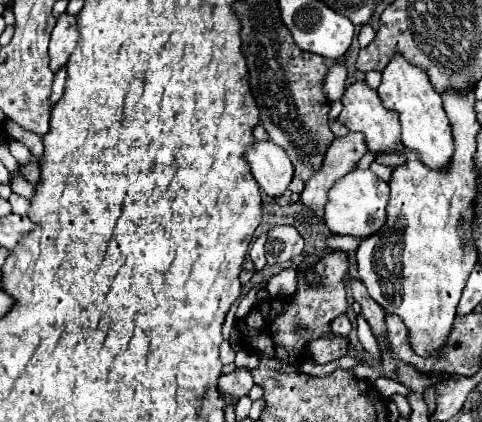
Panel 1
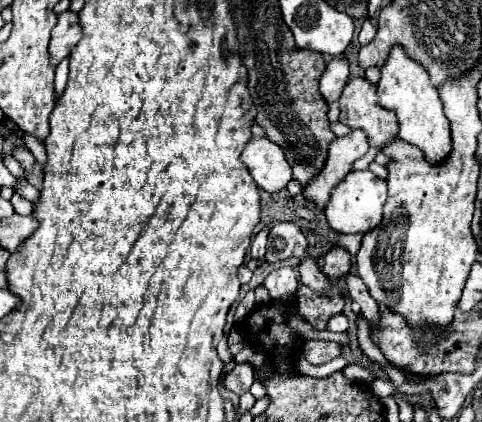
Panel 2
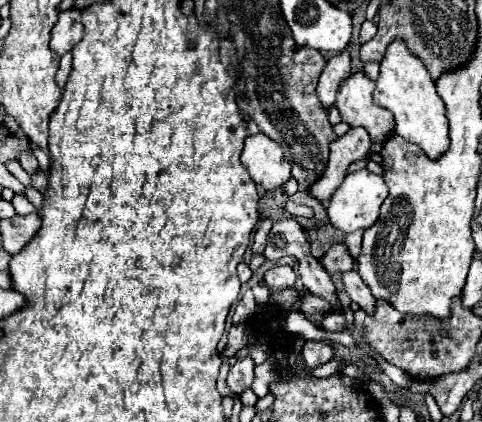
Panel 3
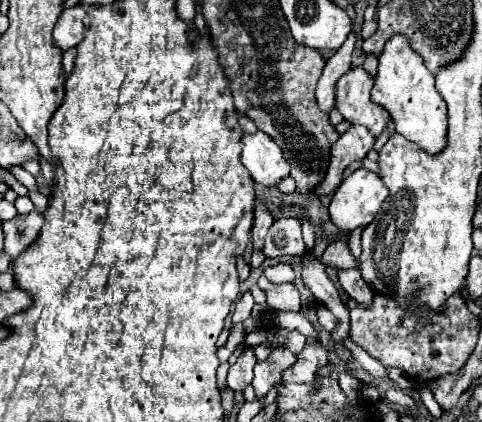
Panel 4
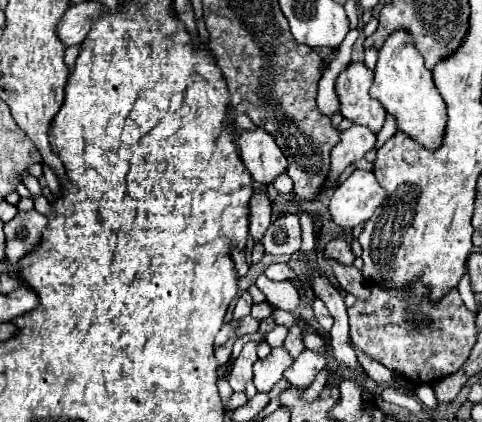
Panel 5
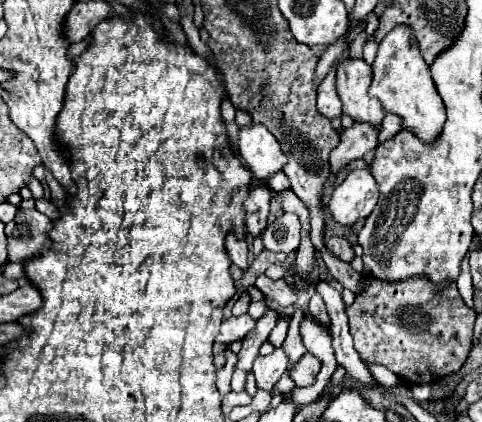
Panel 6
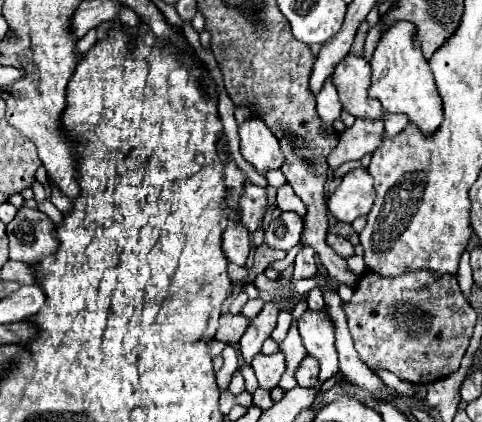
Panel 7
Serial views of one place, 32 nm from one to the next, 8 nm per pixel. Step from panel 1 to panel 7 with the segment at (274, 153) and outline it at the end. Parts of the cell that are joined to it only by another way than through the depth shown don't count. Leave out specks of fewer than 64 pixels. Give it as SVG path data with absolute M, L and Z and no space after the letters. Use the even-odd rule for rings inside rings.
M250 116L244 124L240 124L240 152L242 156L260 172L280 168L284 156L280 152L280 144L262 118Z

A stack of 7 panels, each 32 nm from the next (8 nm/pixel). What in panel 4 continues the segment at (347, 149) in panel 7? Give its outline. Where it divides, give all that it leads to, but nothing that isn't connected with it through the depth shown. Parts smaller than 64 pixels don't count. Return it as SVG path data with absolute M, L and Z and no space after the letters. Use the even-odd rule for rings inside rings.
M352 126L348 132L344 132L340 136L340 140L330 150L328 176L326 176L324 184L320 184L320 188L316 188L316 194L334 192L338 188L338 184L340 184L344 168L350 162L362 160L372 150L374 142L376 142L376 138L372 138L368 128L364 128L364 126Z

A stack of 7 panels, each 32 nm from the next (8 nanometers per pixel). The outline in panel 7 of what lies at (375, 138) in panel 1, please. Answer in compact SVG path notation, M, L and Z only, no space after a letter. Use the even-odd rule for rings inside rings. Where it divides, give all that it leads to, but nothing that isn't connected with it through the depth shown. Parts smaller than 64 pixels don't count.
M356 54L344 56L332 74L332 84L338 90L342 108L356 118L382 118L384 110L380 102L368 96L370 88L370 64Z

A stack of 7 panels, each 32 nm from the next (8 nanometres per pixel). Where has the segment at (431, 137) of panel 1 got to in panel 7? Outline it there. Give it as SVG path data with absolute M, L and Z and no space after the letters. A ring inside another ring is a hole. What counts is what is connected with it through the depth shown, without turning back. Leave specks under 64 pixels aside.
M400 20L394 22L378 40L378 46L372 54L372 86L370 96L380 100L386 112L400 112L410 118L424 134L434 132L442 120L440 94L434 84L434 74L430 72L428 60L422 54L420 42L414 38L416 28L412 22Z

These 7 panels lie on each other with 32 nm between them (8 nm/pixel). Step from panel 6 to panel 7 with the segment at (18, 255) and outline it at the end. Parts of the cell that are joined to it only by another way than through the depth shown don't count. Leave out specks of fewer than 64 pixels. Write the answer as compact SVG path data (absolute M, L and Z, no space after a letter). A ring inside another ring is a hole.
M20 208L16 218L6 226L6 234L10 238L10 258L24 260L28 264L42 262L60 248L54 230L54 222L44 212Z

